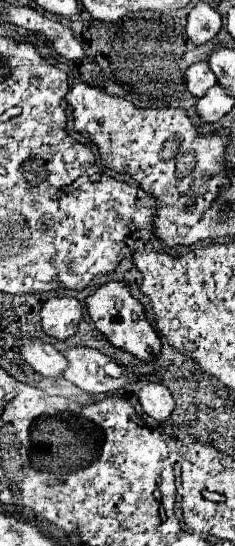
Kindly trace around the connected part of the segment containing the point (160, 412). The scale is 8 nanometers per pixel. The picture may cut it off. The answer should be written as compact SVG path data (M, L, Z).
M148 382L140 392L138 392L138 400L144 408L144 412L148 416L152 416L154 420L168 420L170 412L174 410L174 400L170 390L164 384L154 384Z

